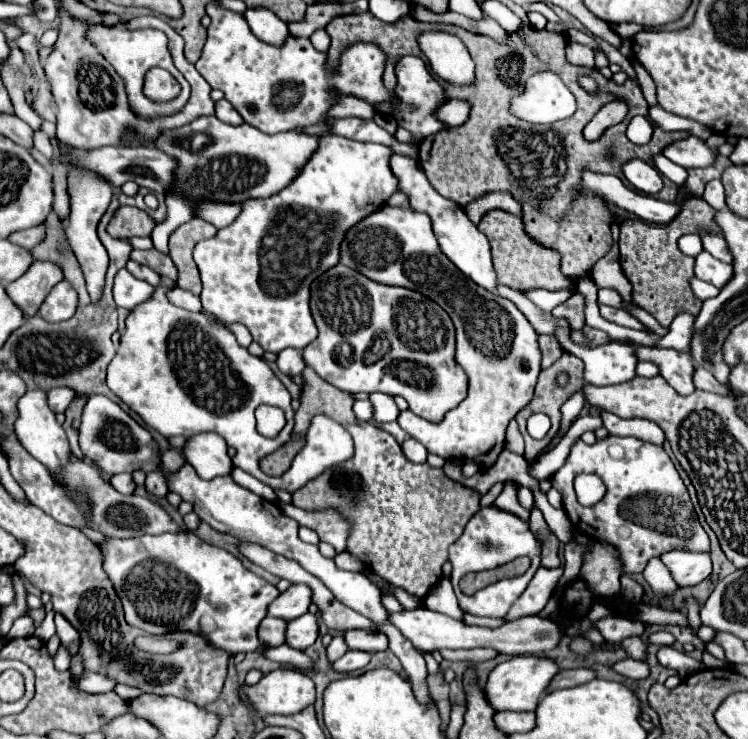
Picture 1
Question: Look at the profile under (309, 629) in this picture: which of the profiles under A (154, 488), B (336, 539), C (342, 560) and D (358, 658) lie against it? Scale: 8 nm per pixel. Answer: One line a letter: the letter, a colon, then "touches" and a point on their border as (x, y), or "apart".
A: apart
B: apart
C: apart
D: apart

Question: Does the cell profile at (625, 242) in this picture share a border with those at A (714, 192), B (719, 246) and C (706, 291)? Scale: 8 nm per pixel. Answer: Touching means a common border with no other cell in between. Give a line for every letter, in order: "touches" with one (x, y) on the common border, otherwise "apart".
A: touches (708, 204)
B: touches (711, 232)
C: touches (692, 290)

